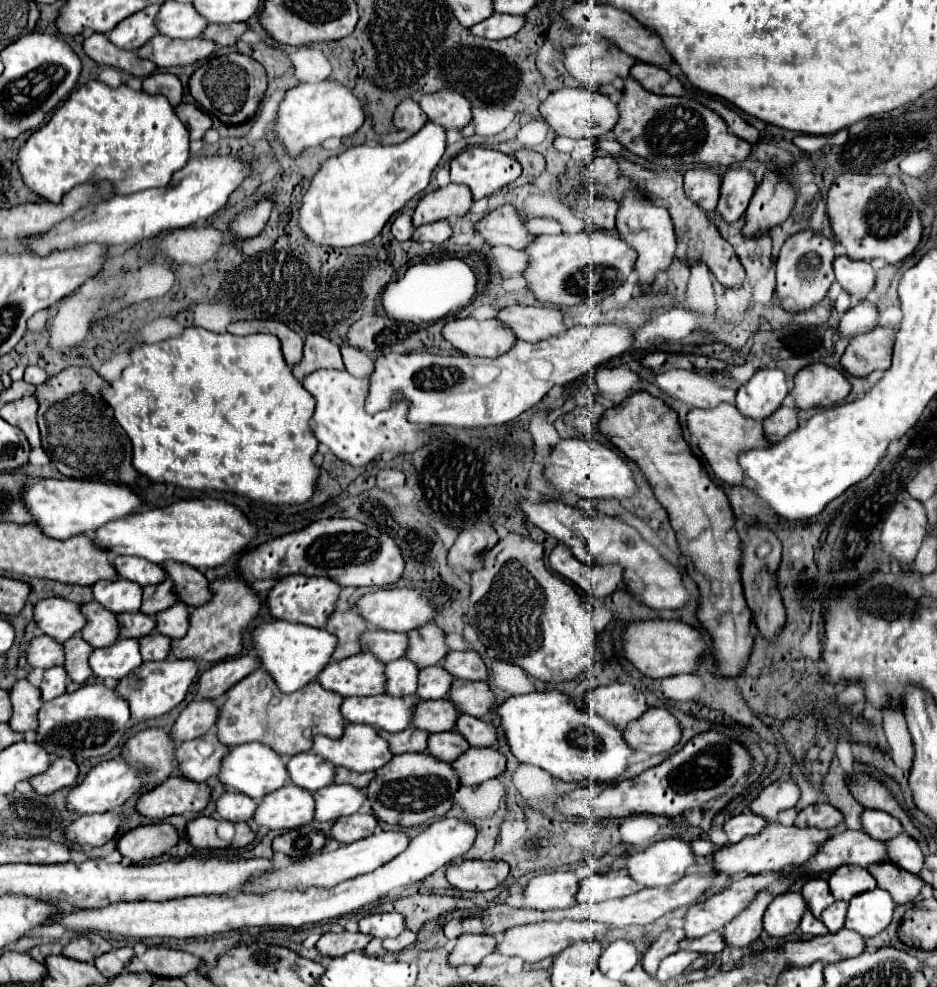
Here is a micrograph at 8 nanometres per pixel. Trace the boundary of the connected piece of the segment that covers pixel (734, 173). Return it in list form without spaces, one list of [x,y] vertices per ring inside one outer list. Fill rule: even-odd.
[[[729,167],[727,173],[723,175],[721,197],[717,205],[717,211],[721,213],[721,217],[729,223],[737,221],[745,213],[755,193],[755,187],[757,187],[757,181],[749,169]]]

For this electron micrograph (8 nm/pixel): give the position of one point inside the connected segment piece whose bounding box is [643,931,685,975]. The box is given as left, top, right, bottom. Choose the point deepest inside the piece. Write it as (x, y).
(666, 943)

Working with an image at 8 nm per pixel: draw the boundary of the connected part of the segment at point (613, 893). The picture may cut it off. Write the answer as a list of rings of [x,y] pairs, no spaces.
[[[593,875],[581,881],[577,899],[579,903],[599,903],[605,899],[615,899],[615,897],[627,897],[641,891],[637,883],[629,875]]]

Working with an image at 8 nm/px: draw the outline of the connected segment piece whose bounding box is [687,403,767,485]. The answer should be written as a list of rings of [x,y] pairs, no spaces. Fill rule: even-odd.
[[[719,403],[711,409],[691,409],[687,413],[687,429],[693,437],[697,437],[697,445],[711,465],[715,477],[731,485],[739,485],[743,481],[741,467],[737,463],[737,451],[767,445],[765,439],[761,439],[761,423],[741,415],[741,411],[733,403]]]

